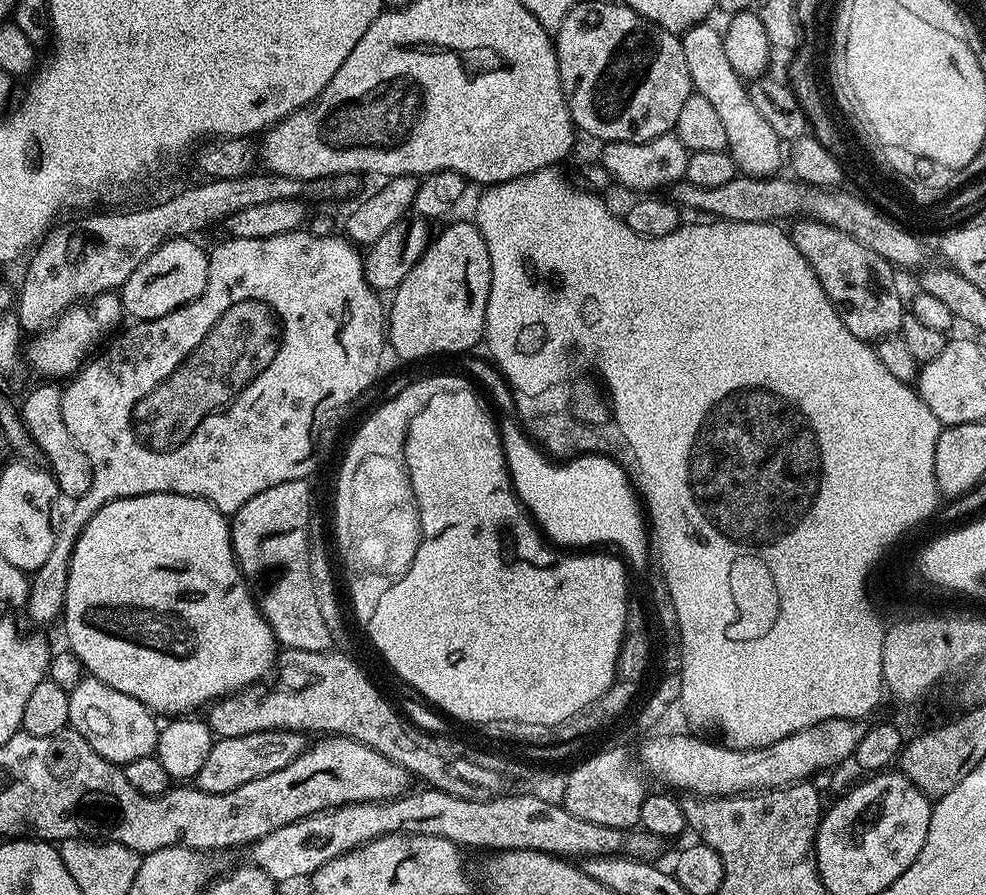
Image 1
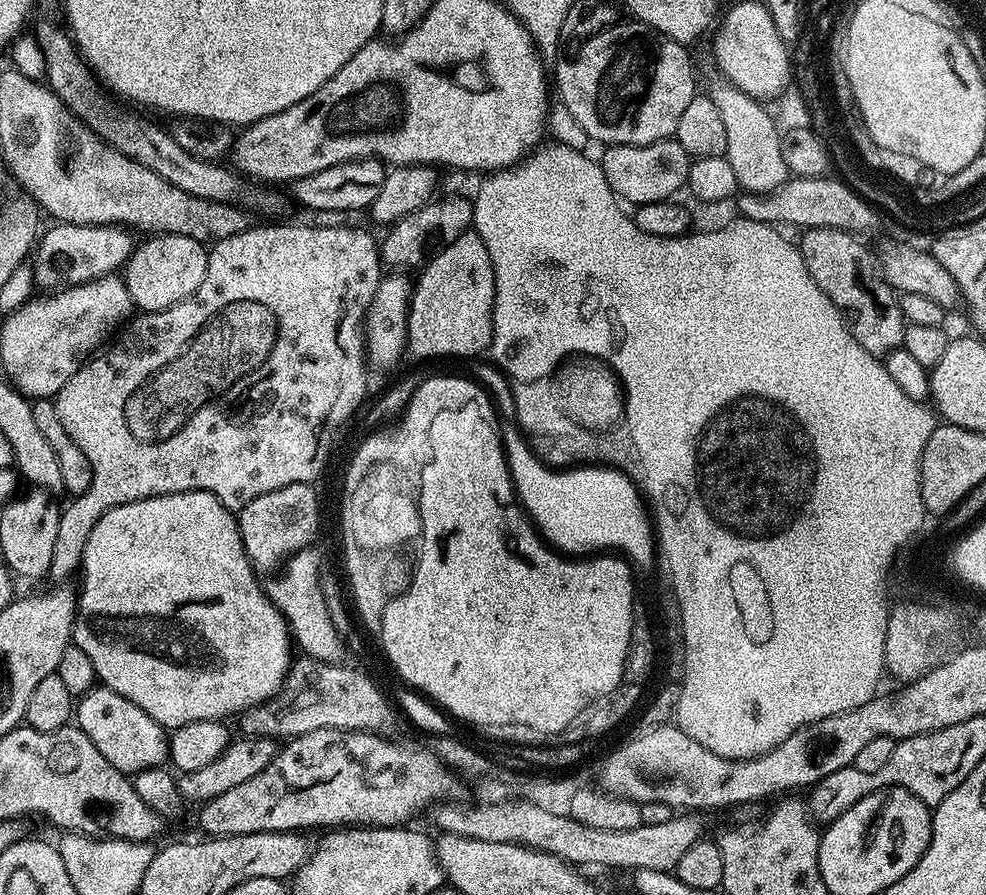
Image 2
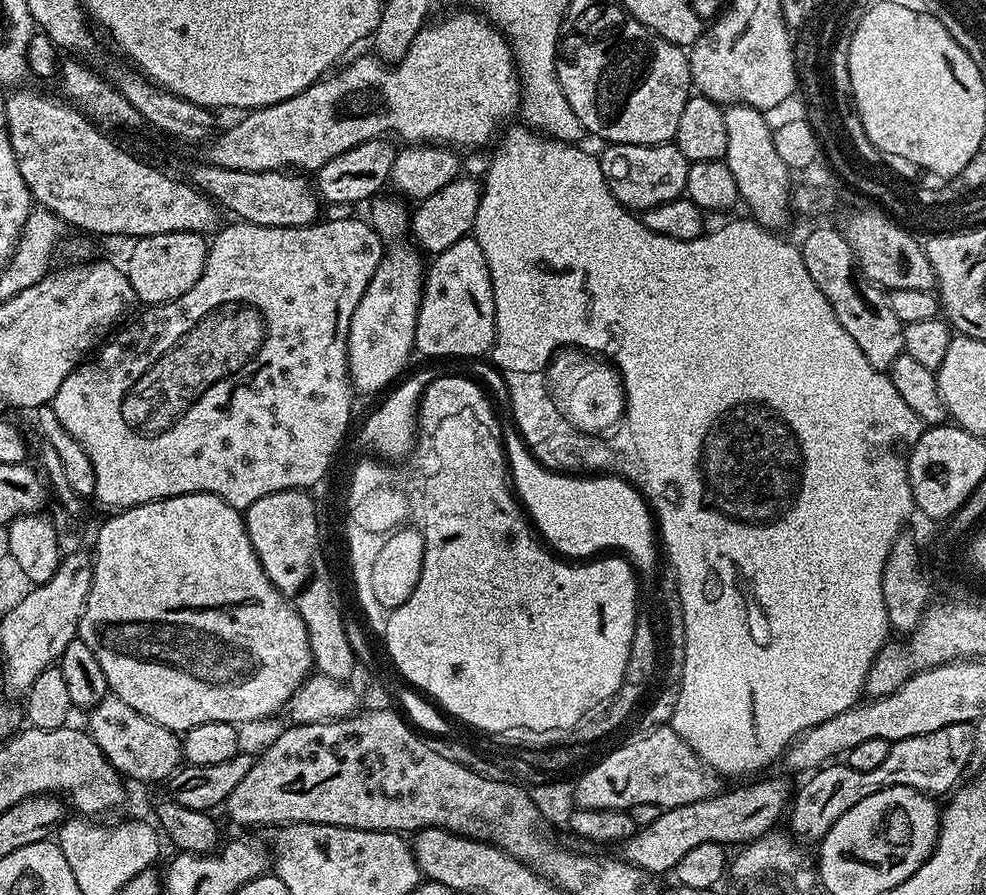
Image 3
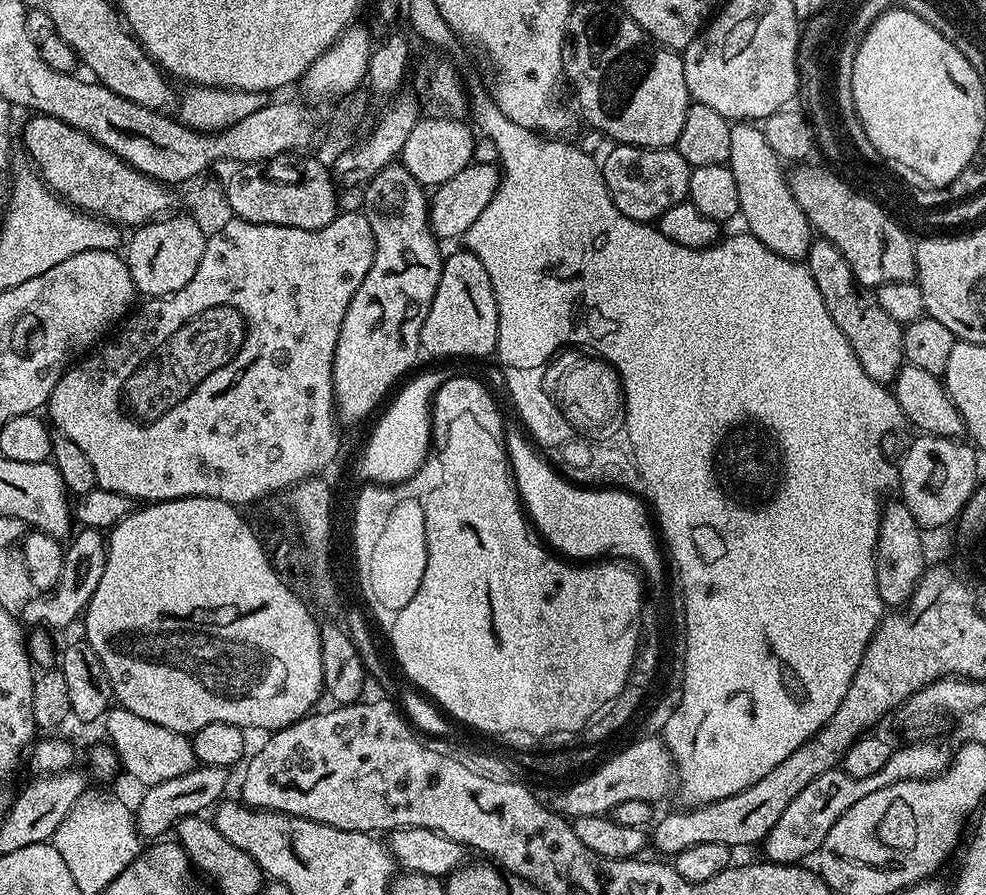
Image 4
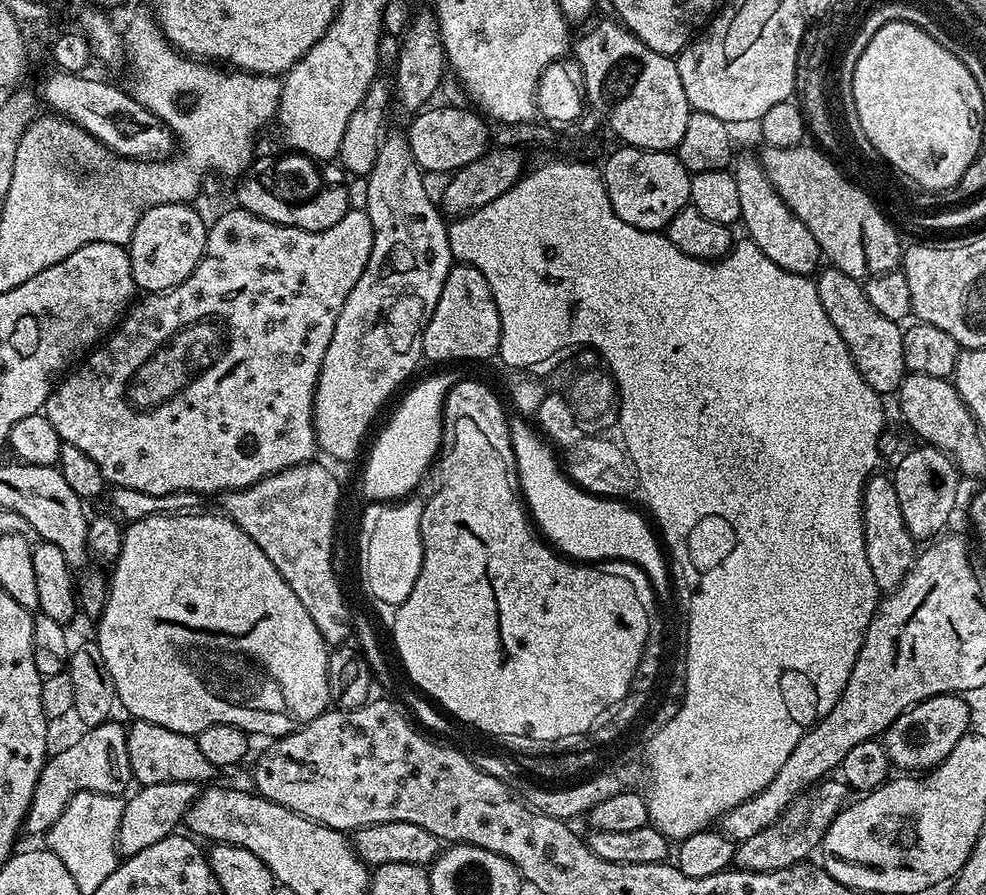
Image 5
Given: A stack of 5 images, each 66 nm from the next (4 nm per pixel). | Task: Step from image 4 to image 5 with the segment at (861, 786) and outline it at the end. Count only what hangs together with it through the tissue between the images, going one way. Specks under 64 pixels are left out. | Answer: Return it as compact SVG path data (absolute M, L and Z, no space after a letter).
M825 778L801 791L796 801L774 823L766 826L766 830L758 830L754 838L746 838L736 844L735 867L747 872L773 872L805 863L811 857L808 855L819 849L830 822L834 822L849 800L850 789L839 778Z

